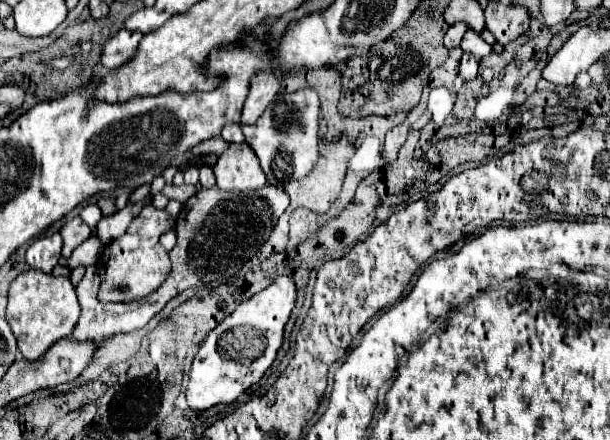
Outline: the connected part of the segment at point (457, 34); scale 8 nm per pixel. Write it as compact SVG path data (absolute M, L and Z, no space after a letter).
M451 24L449 26L449 30L445 32L445 46L447 48L455 48L455 46L459 46L459 42L461 42L461 38L463 38L463 34L467 32L467 24Z

